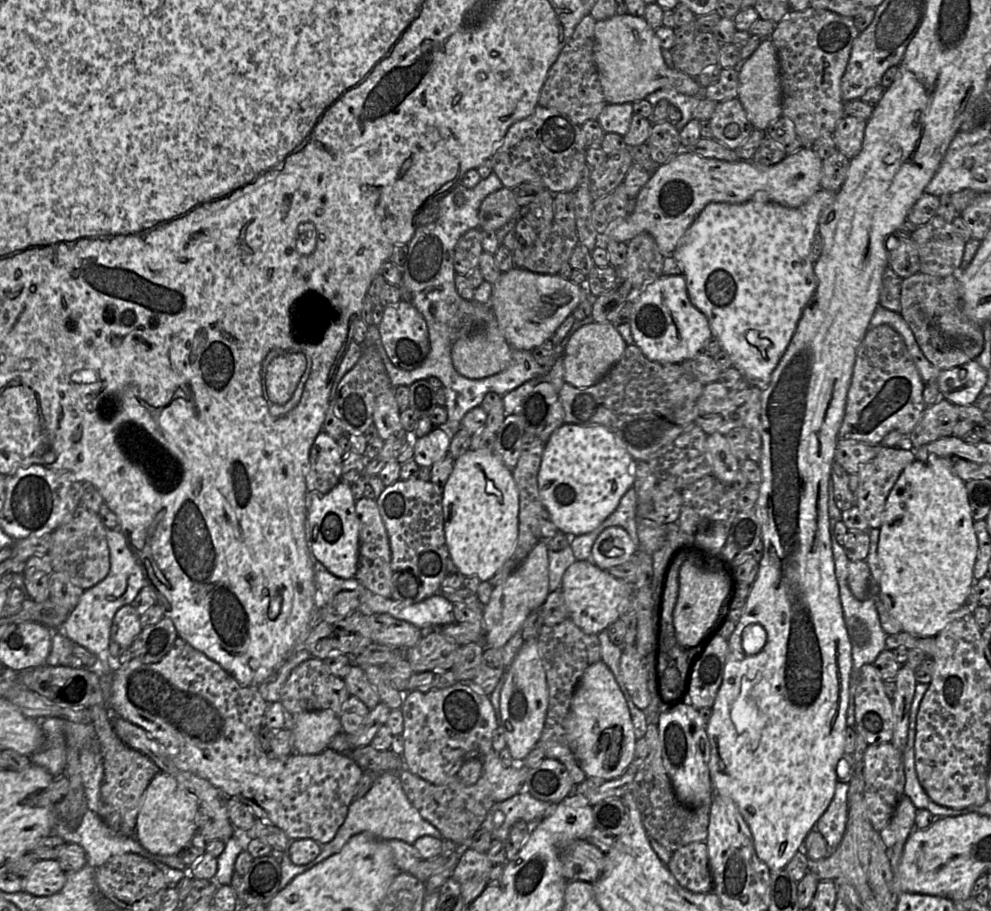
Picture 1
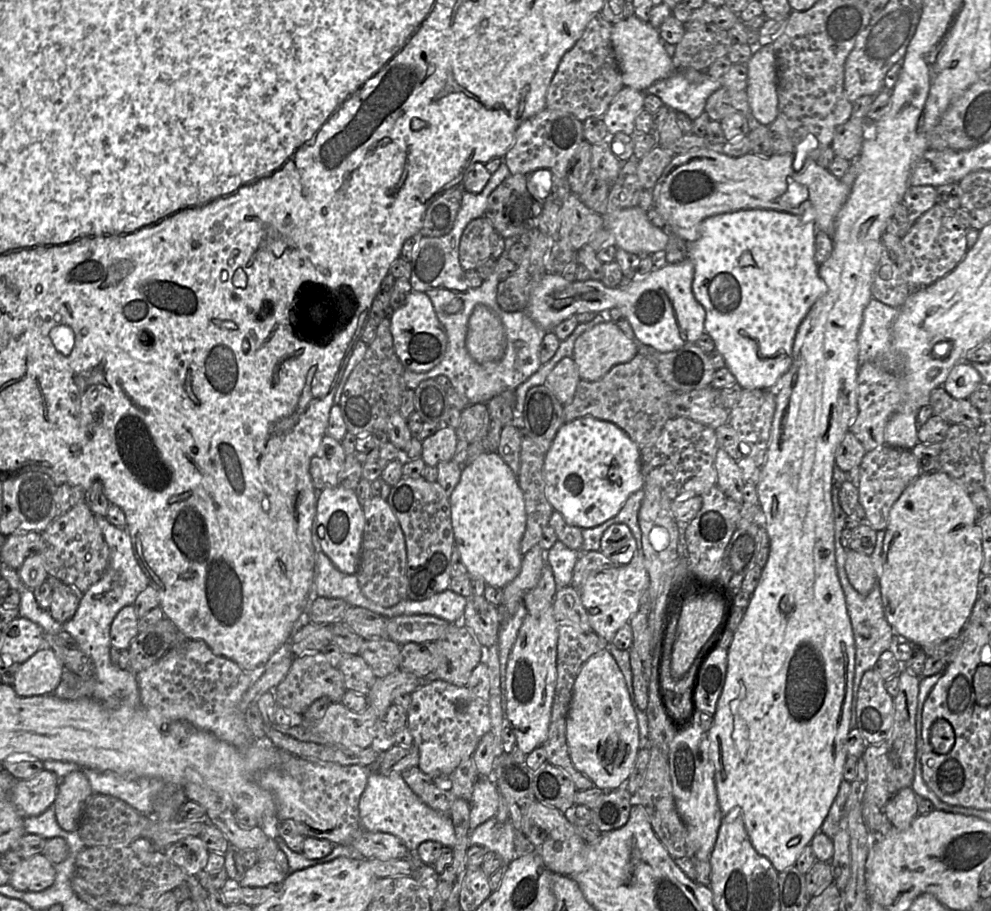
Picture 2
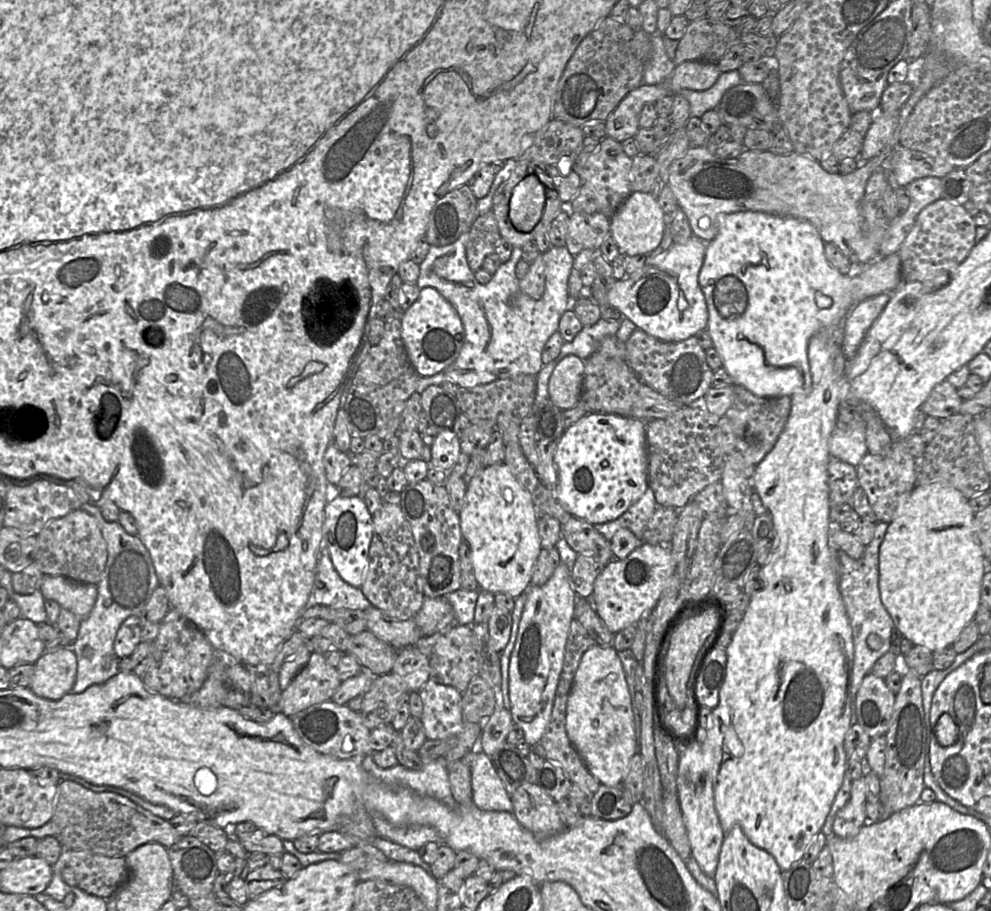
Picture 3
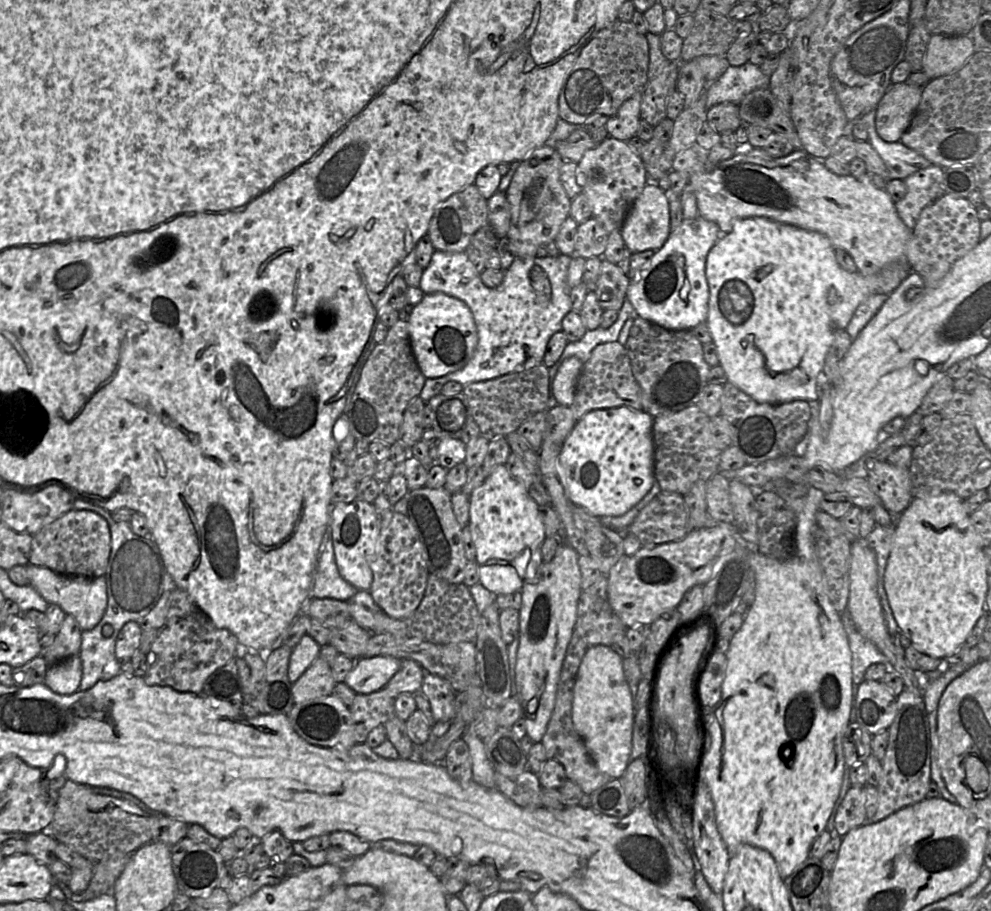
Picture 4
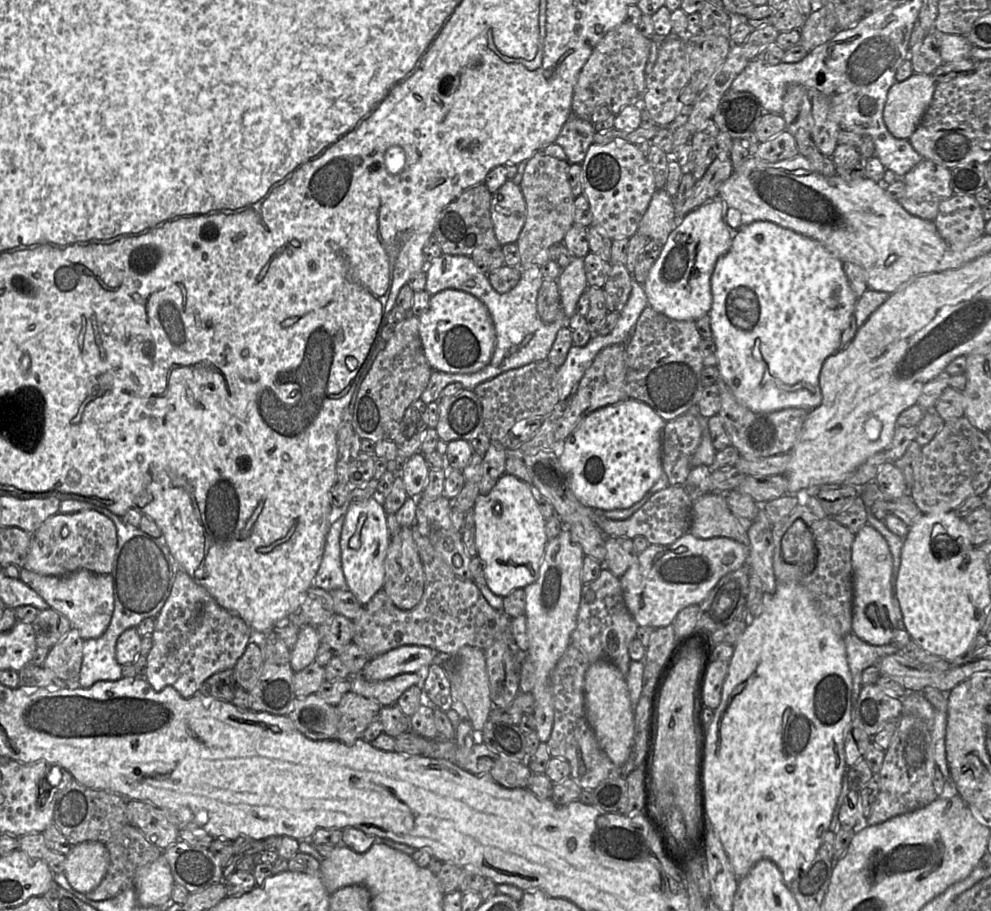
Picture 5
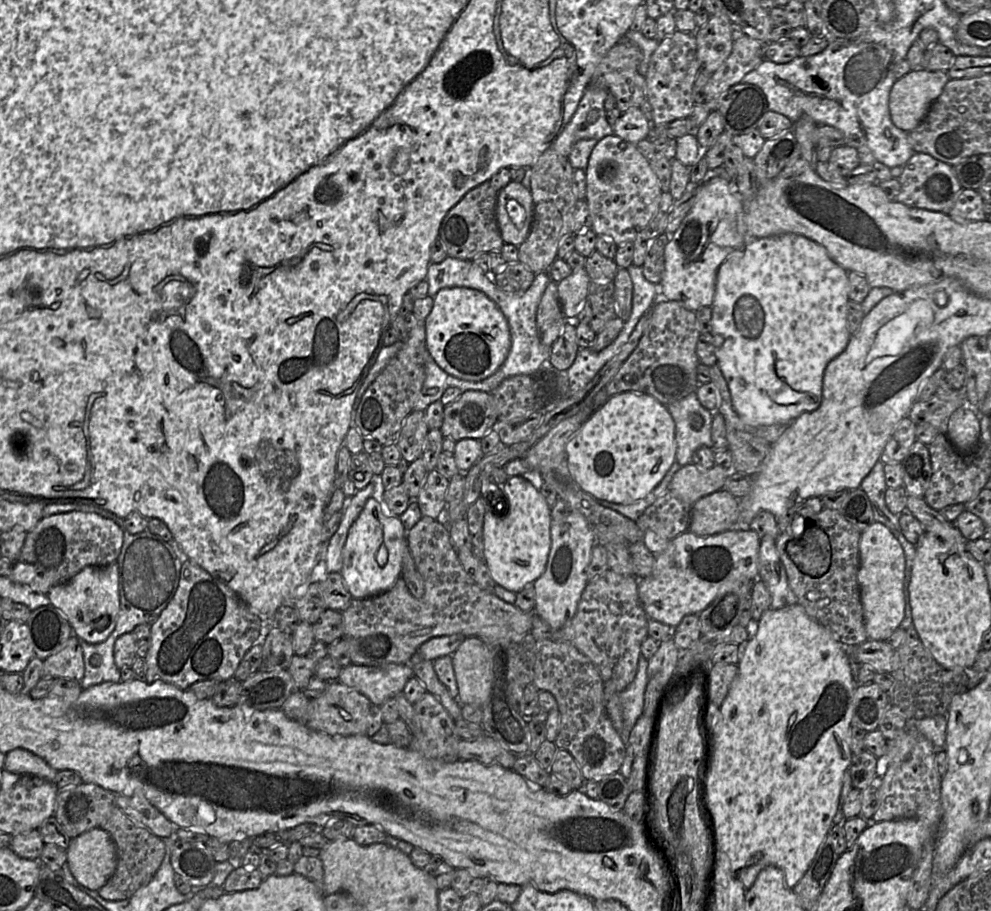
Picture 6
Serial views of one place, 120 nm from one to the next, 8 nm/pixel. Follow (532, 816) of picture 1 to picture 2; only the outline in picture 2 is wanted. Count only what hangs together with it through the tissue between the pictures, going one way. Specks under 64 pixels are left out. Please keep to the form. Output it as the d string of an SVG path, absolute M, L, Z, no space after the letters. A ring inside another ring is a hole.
M492 817L471 832L470 846L482 846L487 851L496 853L501 858L502 864L507 866L516 857L514 838L515 829L510 820L498 822Z

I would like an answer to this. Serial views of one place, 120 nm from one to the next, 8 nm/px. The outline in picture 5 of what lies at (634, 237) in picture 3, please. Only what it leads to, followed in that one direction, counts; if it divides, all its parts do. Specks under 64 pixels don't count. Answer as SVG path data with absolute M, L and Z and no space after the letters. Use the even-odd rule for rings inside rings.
M657 189L640 221L637 233L650 240L665 242L678 221L673 198L665 189Z

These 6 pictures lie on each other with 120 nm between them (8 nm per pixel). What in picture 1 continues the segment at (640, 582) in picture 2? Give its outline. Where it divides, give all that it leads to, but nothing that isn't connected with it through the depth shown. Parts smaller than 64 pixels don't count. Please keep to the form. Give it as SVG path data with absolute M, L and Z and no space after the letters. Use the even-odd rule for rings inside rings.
M591 560L575 561L564 573L560 591L563 595L569 619L588 634L598 635L617 621L626 602L631 600L633 585L614 578L598 568Z

